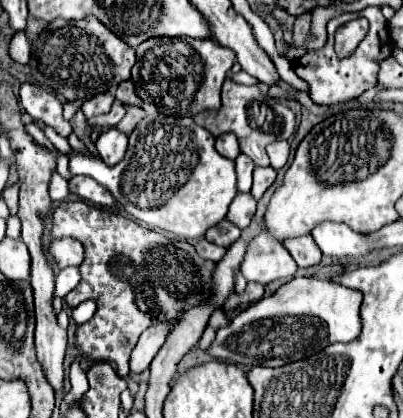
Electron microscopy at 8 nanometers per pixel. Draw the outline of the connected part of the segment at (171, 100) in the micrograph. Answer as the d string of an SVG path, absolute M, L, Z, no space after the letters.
M150 38L136 48L132 80L136 94L164 110L168 116L196 116L202 110L220 108L220 88L234 66L234 52L214 40L196 38Z

